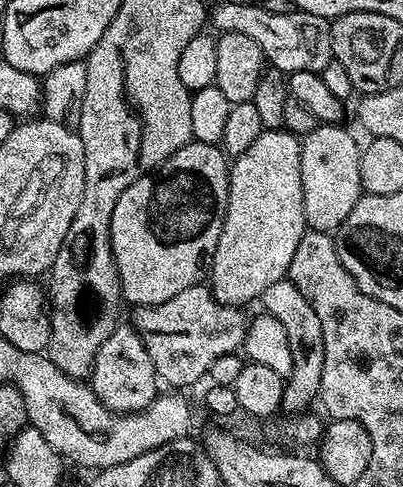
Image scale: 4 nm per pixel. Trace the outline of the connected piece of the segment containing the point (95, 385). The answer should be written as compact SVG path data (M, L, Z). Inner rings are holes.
M116 325L109 340L101 344L89 375L89 385L97 400L101 400L105 408L117 414L136 413L145 409L157 397L157 375L153 368L153 360L134 325Z

